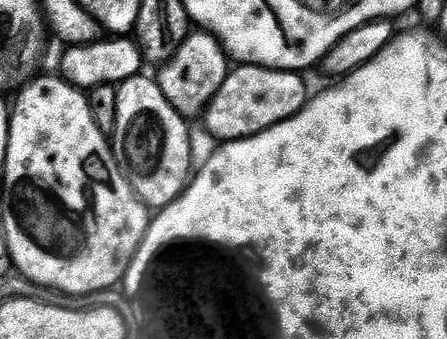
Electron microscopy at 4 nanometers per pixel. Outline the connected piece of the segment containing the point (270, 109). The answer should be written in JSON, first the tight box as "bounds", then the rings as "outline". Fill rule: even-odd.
{"bounds":[204,64,308,143],"outline":[[[238,64],[226,75],[220,92],[206,107],[204,119],[206,118],[206,130],[214,138],[219,138],[219,143],[238,142],[241,138],[251,138],[292,116],[296,116],[306,107],[308,93],[306,94],[306,82],[301,73],[292,70],[273,70],[267,66],[248,66]]]}

